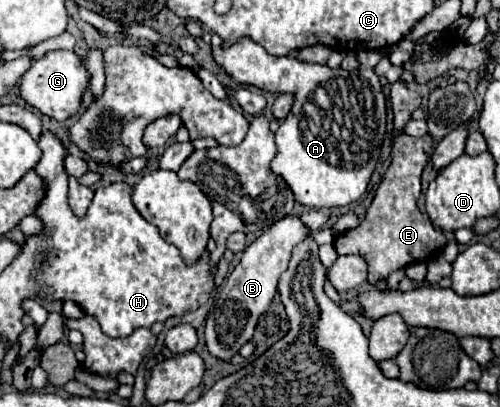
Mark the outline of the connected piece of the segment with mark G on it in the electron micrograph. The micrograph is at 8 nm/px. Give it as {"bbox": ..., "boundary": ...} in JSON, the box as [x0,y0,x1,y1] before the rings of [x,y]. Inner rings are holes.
{"bbox":[21,50,89,122],"boundary":[[[55,50],[39,58],[31,66],[31,70],[21,78],[21,96],[27,104],[37,108],[39,112],[63,122],[79,112],[87,84],[89,84],[89,76],[83,60],[73,50]]]}

